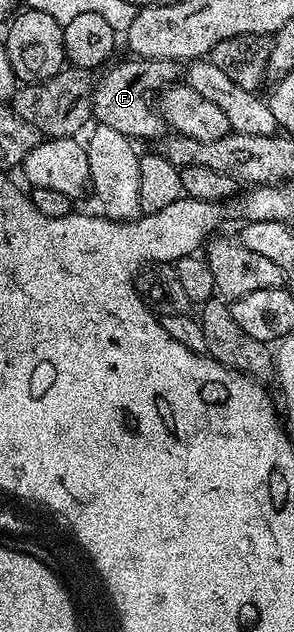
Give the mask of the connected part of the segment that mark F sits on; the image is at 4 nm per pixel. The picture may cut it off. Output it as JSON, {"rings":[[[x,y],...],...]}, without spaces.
{"rings":[[[128,57],[125,63],[111,67],[107,68],[108,76],[101,83],[99,80],[95,84],[92,93],[92,113],[95,122],[99,125],[110,125],[110,129],[118,129],[118,133],[133,141],[159,140],[165,134],[166,122],[156,102],[165,87],[177,82],[177,60]]]}

